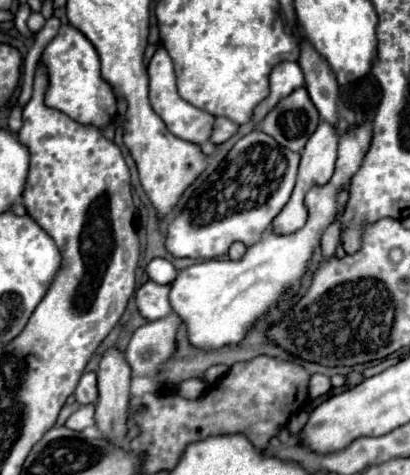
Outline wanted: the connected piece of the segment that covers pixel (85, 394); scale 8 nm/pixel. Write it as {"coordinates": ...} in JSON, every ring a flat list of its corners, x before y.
{"coordinates":[[85,372,75,388,75,398,79,404,93,404,97,400,97,374,95,372]]}

